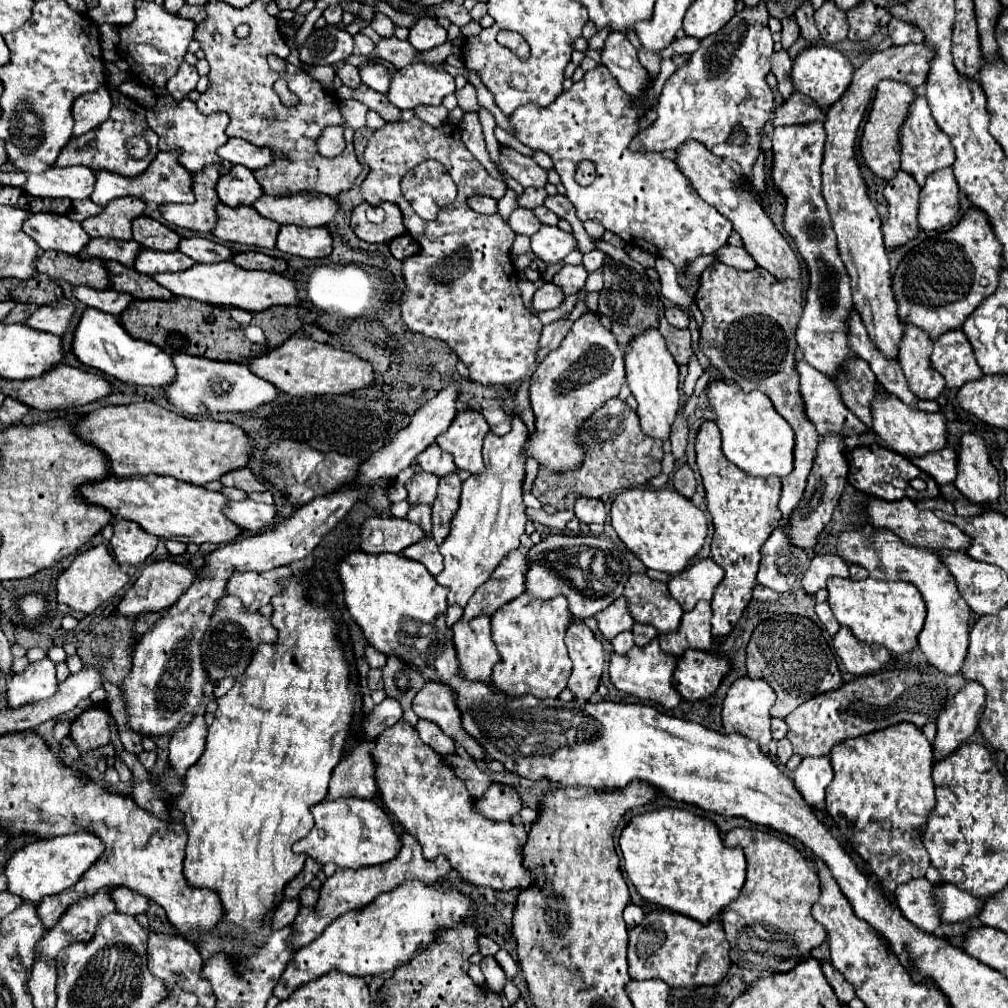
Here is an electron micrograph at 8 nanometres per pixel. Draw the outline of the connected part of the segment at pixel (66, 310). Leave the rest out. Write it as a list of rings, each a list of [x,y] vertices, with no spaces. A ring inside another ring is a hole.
[[[61,298],[55,304],[49,306],[41,306],[29,320],[27,326],[41,330],[41,332],[49,332],[49,334],[57,334],[63,336],[73,320],[75,314],[75,304],[67,298]]]

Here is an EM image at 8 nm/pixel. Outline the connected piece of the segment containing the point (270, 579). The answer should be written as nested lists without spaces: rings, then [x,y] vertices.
[[[287,566],[269,572],[233,572],[227,582],[227,594],[241,598],[247,610],[259,612],[259,608],[267,606],[275,594],[283,592],[281,578],[291,576],[293,572]]]

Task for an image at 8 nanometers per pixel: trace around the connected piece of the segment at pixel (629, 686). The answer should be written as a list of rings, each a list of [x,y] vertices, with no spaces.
[[[653,638],[645,646],[633,646],[629,654],[623,654],[623,656],[613,654],[609,660],[609,676],[617,690],[633,694],[641,700],[653,700],[665,708],[677,708],[683,698],[677,694],[677,690],[673,690],[671,678],[673,678],[675,666],[677,666],[677,658],[671,654],[665,654],[659,648],[659,638]]]

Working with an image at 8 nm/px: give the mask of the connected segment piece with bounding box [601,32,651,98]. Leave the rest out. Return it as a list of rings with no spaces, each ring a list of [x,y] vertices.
[[[609,34],[601,50],[601,60],[629,96],[639,98],[649,88],[651,74],[641,66],[635,46],[623,34]]]

